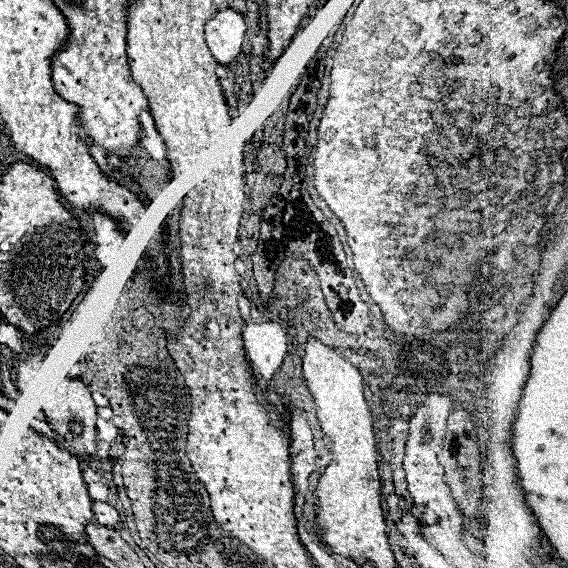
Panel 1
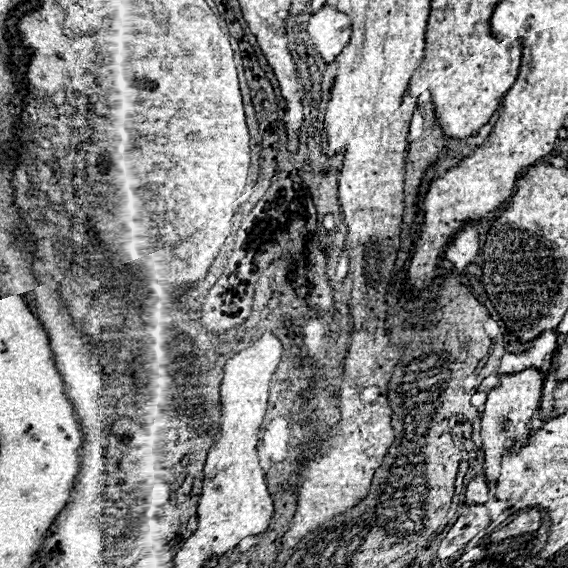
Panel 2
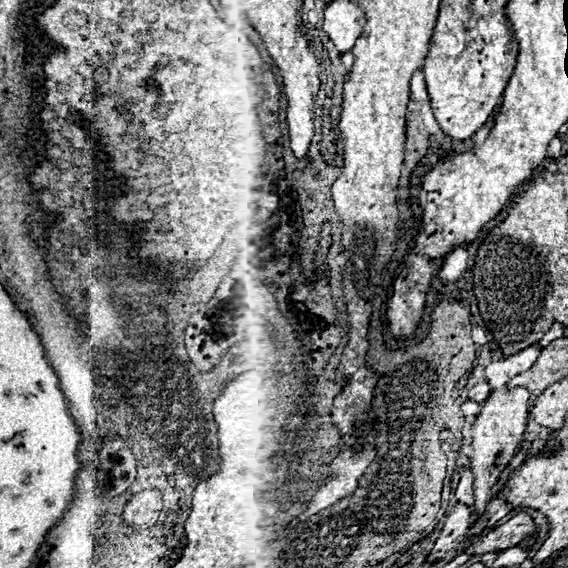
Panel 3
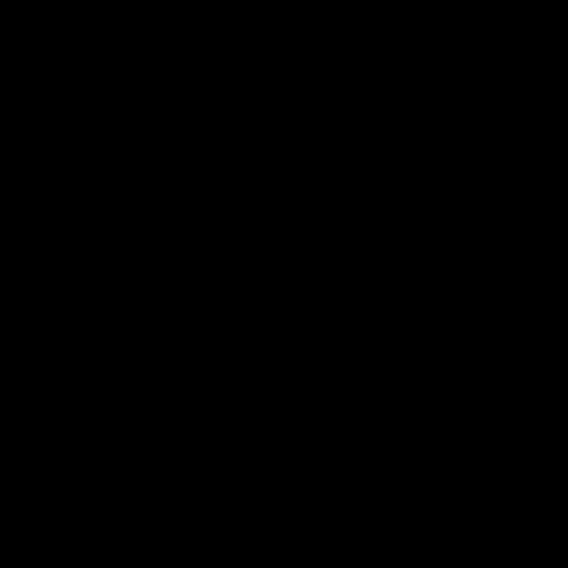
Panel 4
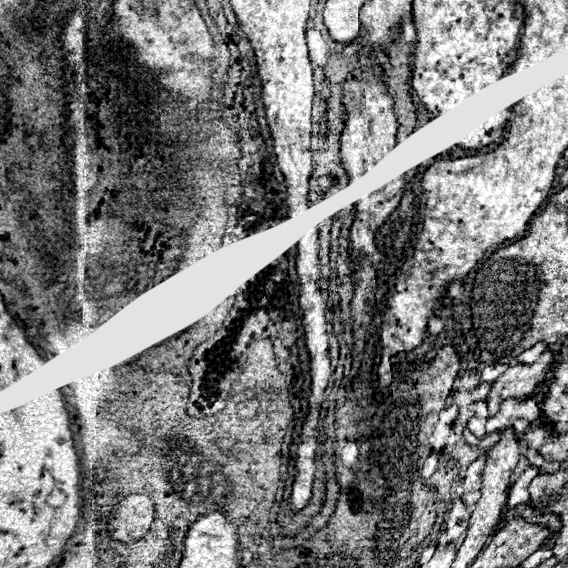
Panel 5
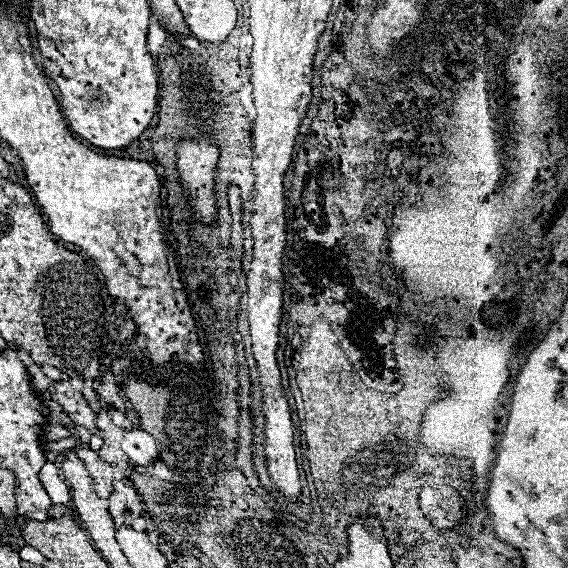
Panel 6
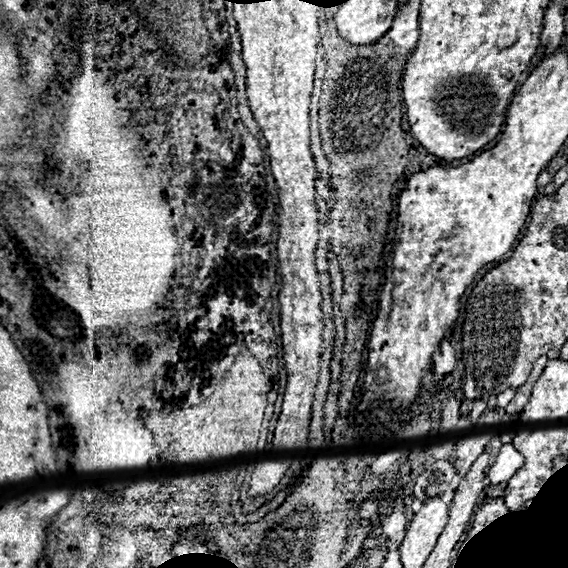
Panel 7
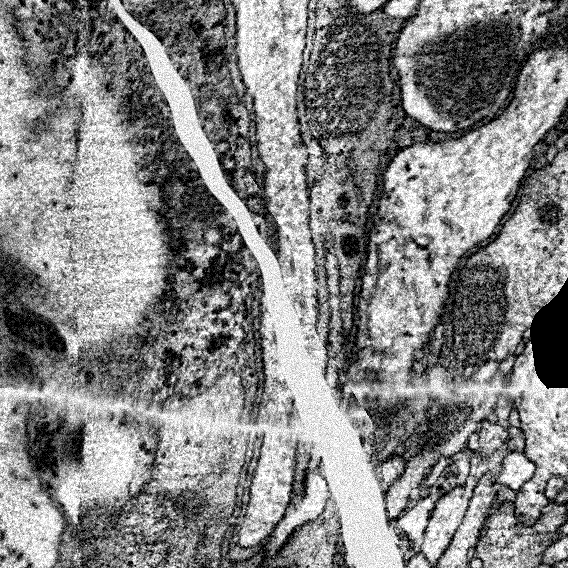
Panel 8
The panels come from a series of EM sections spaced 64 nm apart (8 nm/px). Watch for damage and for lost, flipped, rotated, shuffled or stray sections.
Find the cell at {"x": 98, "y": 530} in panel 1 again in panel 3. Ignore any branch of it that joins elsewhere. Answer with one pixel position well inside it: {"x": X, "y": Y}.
{"x": 459, "y": 525}

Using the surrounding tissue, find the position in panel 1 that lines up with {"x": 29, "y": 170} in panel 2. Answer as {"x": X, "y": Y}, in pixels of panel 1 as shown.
{"x": 541, "y": 166}

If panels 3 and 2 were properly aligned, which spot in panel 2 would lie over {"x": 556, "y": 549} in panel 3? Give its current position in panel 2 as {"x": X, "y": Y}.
{"x": 564, "y": 544}

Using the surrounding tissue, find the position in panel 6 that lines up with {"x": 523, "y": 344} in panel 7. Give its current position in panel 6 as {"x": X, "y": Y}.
{"x": 46, "y": 332}

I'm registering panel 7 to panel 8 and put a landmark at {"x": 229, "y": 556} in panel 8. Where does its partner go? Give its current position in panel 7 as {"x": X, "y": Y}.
{"x": 229, "y": 514}

